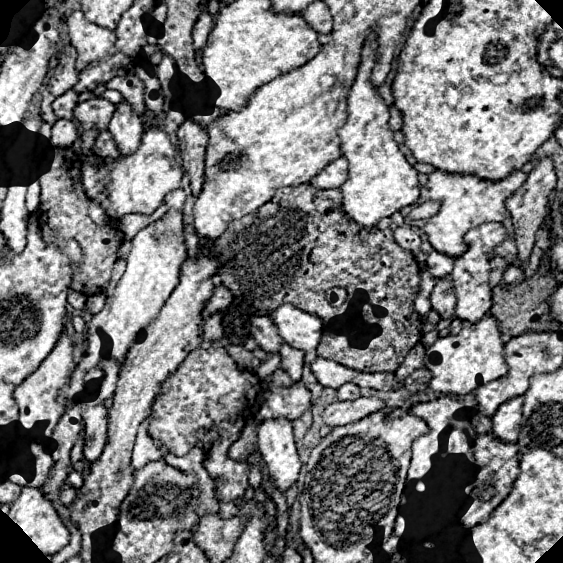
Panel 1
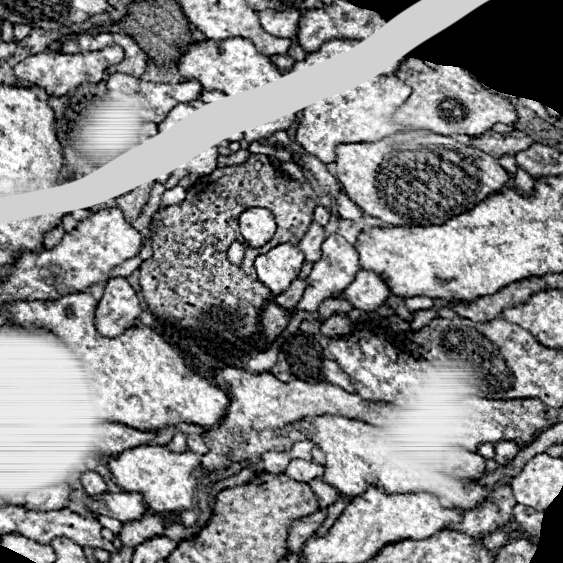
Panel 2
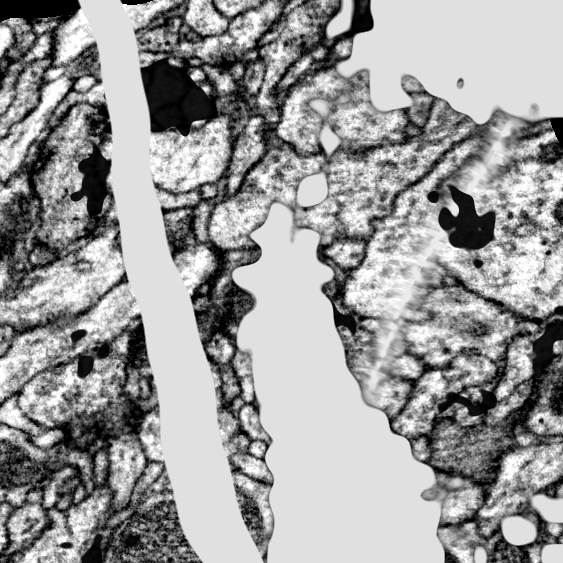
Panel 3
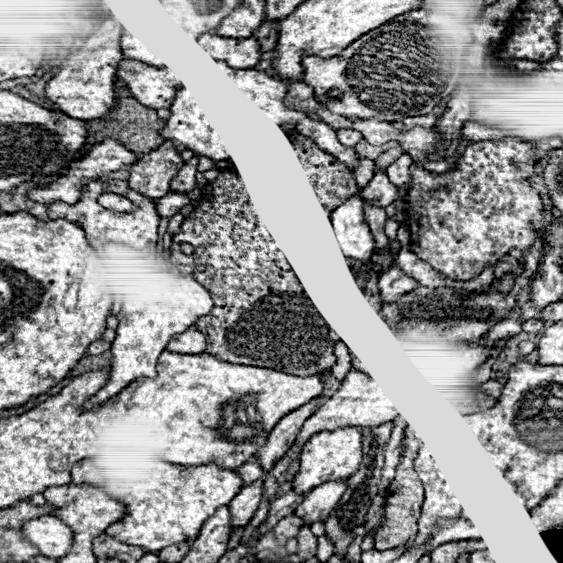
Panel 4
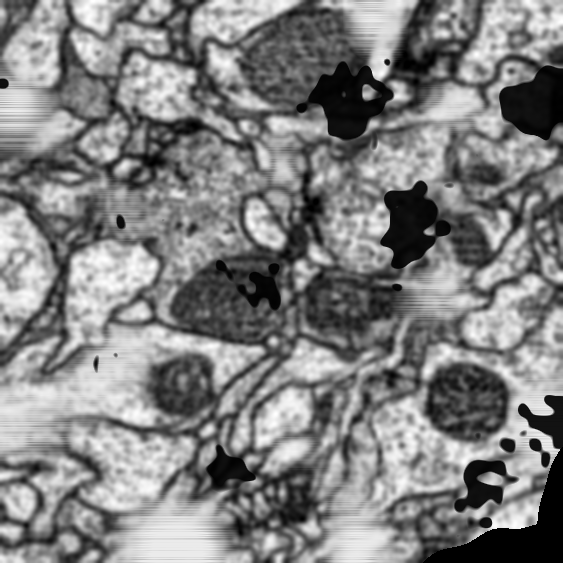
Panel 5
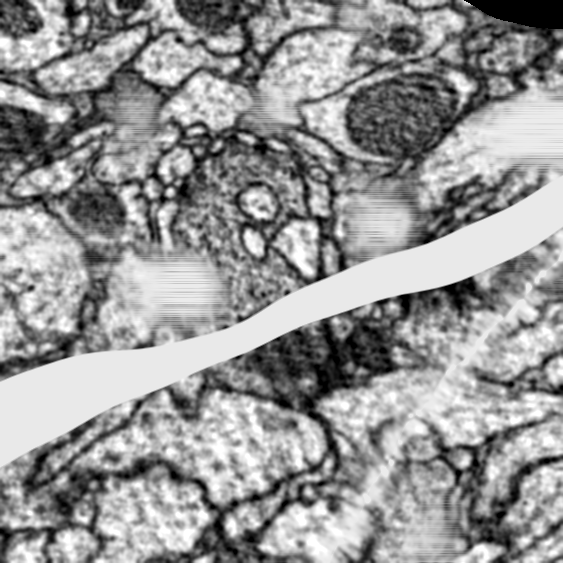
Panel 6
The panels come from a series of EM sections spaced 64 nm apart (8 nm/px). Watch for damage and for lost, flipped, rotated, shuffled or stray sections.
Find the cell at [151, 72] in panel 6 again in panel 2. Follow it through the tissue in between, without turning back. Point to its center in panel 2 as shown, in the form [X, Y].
[218, 12]

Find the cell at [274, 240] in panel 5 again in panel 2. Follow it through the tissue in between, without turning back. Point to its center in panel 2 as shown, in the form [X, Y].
[278, 267]

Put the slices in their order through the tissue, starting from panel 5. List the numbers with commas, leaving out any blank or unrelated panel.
5, 4, 1, 3, 6, 2

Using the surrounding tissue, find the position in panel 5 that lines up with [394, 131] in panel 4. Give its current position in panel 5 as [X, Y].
[297, 122]

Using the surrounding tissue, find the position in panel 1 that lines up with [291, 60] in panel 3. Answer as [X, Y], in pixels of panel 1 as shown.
[193, 29]

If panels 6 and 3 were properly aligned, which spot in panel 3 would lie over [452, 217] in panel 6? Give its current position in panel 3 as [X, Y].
[78, 464]

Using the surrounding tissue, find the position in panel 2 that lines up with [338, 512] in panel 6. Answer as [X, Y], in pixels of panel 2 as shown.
[206, 469]

